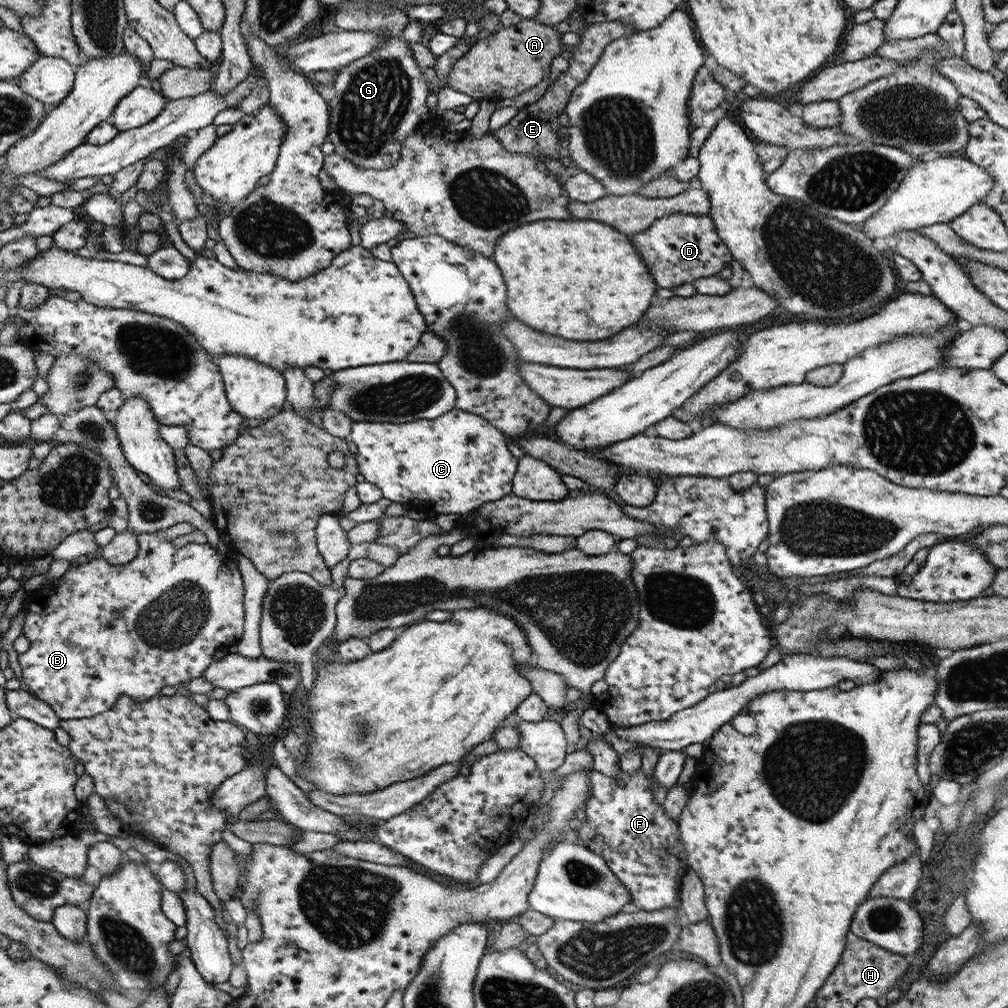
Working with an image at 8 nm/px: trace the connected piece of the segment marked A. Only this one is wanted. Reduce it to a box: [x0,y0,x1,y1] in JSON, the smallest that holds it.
[446,18,566,102]

